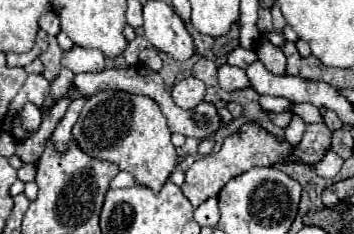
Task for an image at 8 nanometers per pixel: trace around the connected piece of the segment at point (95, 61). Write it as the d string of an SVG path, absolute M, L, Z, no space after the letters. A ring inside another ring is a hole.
M75 46L69 52L63 52L61 66L71 68L71 72L101 72L105 68L105 56L97 50Z

